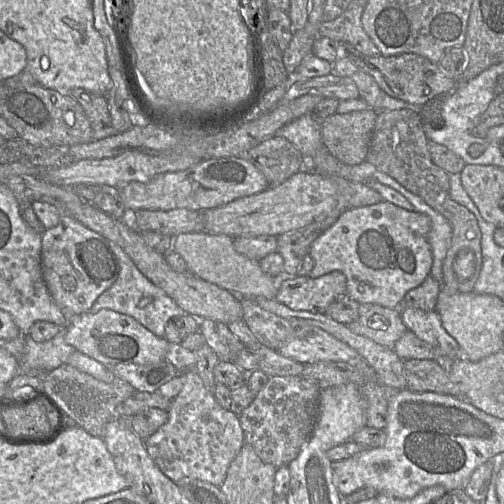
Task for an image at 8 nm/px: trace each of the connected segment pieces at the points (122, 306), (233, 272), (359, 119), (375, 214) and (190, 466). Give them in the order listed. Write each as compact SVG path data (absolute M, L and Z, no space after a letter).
M110 240L108 242L119 262L119 276L115 283L96 299L90 312L96 313L102 309L110 309L131 316L157 337L164 338L168 321L185 312L165 291L153 284L139 271L119 245Z
M207 232L182 233L174 237L172 250L185 260L191 273L205 281L239 297L276 299L280 279L265 274L258 261L239 254L230 236Z
M370 108L328 116L321 125L322 141L341 162L357 165L366 160L378 111Z
M385 200L348 209L312 243L310 255L315 264L309 277L340 271L347 280L346 294L359 304L399 309L405 295L430 275L430 229L431 219L426 214L405 210Z
M195 368L180 375L183 387L171 401L168 420L144 441L145 448L158 468L178 486L203 481L220 488L231 462L245 444L240 417L217 402Z

